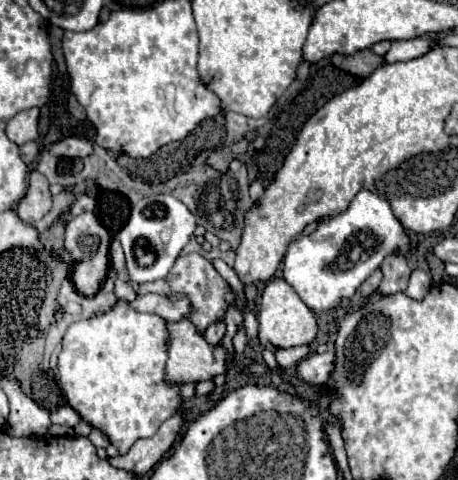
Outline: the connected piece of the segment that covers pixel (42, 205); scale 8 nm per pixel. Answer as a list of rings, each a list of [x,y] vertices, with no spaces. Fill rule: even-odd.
[[[32,169],[28,175],[28,191],[22,197],[22,201],[16,207],[18,217],[26,217],[26,221],[34,223],[38,219],[42,219],[52,207],[52,197],[48,191],[48,179]]]

